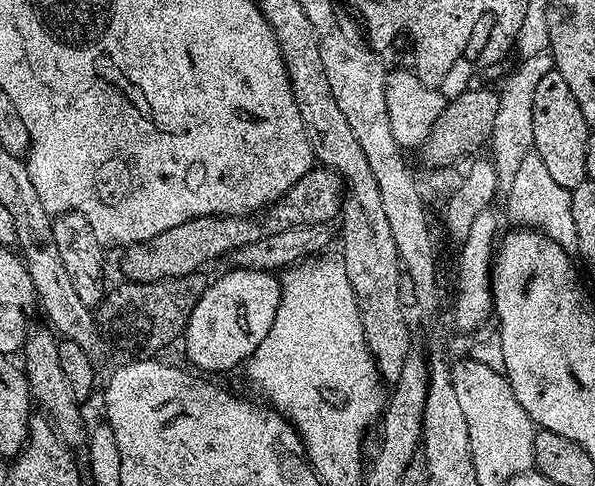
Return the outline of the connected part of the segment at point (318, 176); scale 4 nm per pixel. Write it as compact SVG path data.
M312 168L292 186L269 212L263 213L262 226L257 217L245 214L213 214L200 216L152 236L152 240L138 242L125 247L122 258L122 270L131 282L155 282L176 276L197 274L209 262L235 252L252 240L260 240L263 234L279 234L293 226L311 226L312 224L329 224L342 213L344 205L344 183L342 177L334 170Z

